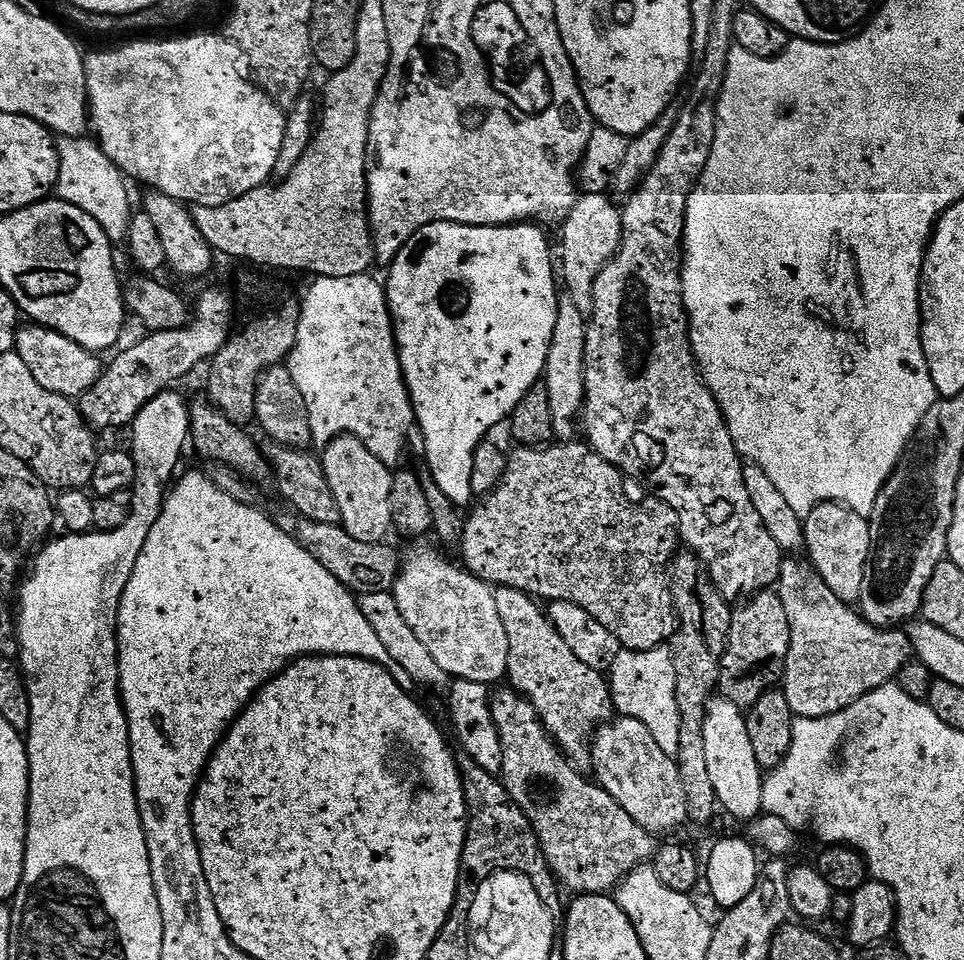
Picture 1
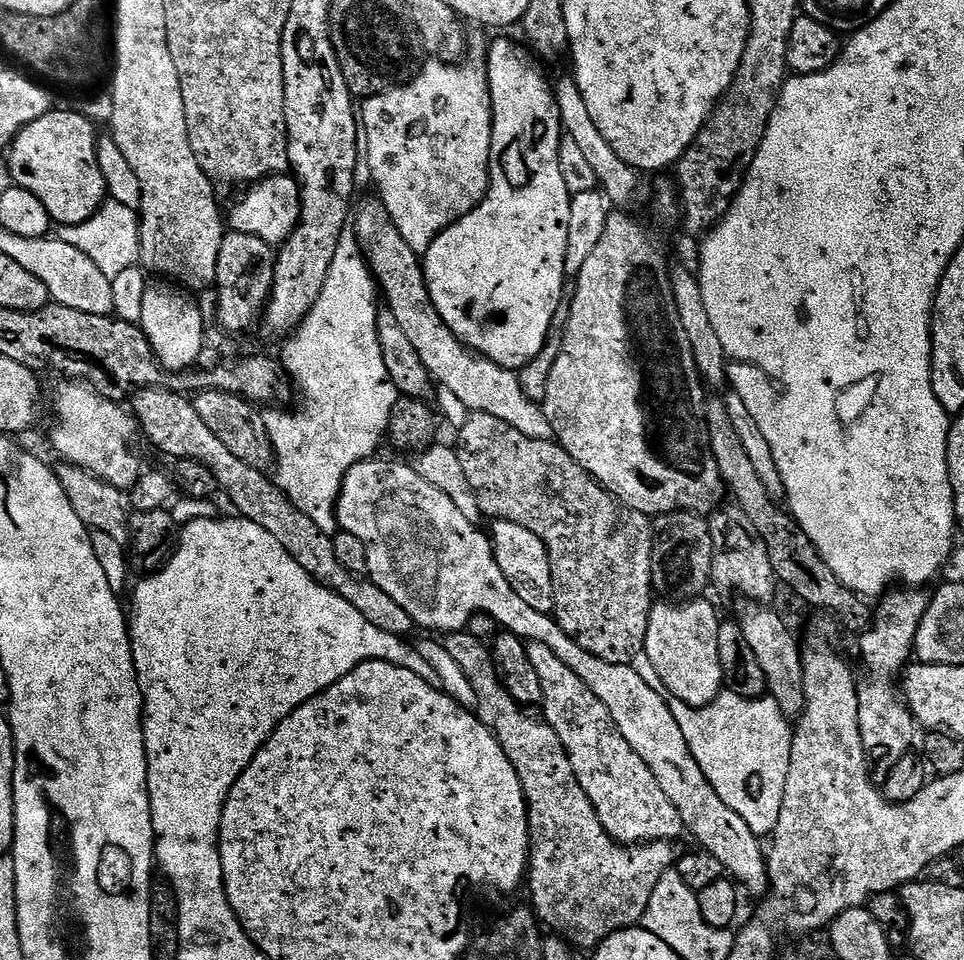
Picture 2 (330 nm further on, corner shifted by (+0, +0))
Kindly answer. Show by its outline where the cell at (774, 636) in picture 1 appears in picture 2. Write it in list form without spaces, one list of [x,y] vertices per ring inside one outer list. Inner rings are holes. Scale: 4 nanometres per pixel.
[[[728,502],[717,507],[707,517],[710,538],[712,539],[712,579],[713,585],[729,588],[732,592],[744,596],[748,602],[768,602],[778,589],[774,566],[770,566],[770,554],[758,538],[758,530],[750,523],[750,518],[742,514],[735,502]],[[725,507],[725,508],[724,508]]]

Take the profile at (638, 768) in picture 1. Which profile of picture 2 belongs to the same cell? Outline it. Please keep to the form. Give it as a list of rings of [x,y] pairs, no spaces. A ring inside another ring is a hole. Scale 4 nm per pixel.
[[[528,644],[528,653],[530,654],[530,663],[534,665],[535,672],[538,673],[538,679],[542,682],[542,711],[543,719],[547,720],[549,726],[558,734],[559,741],[565,752],[568,753],[574,774],[586,790],[606,834],[614,838],[619,844],[649,844],[655,840],[679,841],[680,835],[685,835],[686,829],[682,818],[678,818],[678,810],[662,794],[662,786],[654,782],[654,774],[634,754],[633,747],[630,746],[617,729],[613,726],[613,719],[610,718],[610,712],[602,702],[594,698],[594,692],[586,686],[578,674],[574,674],[558,654],[550,650],[550,646],[541,644]]]

